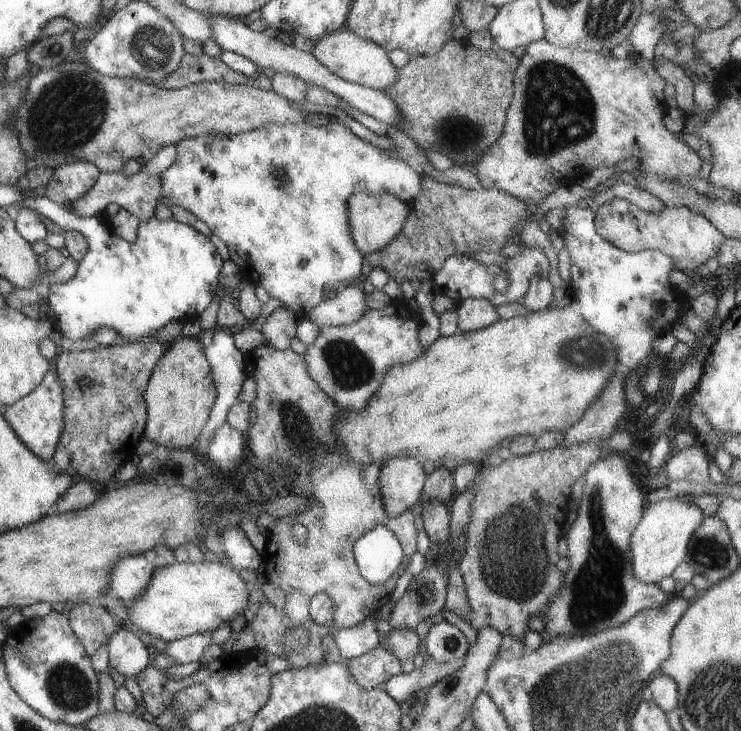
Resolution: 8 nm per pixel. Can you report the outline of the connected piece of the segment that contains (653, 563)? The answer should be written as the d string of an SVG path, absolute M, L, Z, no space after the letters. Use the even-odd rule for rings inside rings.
M669 496L646 503L641 520L629 538L629 564L639 582L657 585L659 580L670 576L675 566L684 561L689 536L705 517L699 507L687 501L686 496Z

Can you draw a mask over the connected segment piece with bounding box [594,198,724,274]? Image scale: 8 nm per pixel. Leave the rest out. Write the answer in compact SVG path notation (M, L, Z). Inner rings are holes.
M613 198L595 212L594 227L601 240L607 240L619 250L636 253L651 249L663 252L673 260L675 269L693 273L701 263L713 258L724 236L702 214L689 208L664 204L659 212L643 212L627 200Z

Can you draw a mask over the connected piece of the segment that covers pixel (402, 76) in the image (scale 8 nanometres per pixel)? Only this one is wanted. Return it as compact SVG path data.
M451 38L445 42L437 52L431 55L410 56L407 64L397 69L397 80L394 80L393 84L384 90L384 93L389 96L391 102L395 102L395 106L398 106L399 116L401 116L398 129L401 130L401 132L405 132L411 140L414 140L415 144L417 144L421 150L431 150L431 147L433 147L435 152L439 152L439 154L443 154L443 156L448 156L449 160L451 160L454 165L471 168L475 162L479 160L480 153L485 152L485 150L499 138L499 135L502 134L506 110L511 102L512 96L512 72L517 66L517 63L518 58L515 58L509 51L495 48L483 50L475 48L467 39L455 40Z

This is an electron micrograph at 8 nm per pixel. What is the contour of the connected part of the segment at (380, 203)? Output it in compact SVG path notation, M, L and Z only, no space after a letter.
M365 192L352 194L347 200L347 226L349 226L349 236L361 256L367 256L372 252L377 252L379 248L387 246L399 229L404 226L404 220L410 212L409 204L401 202L393 194L383 194L371 196Z

